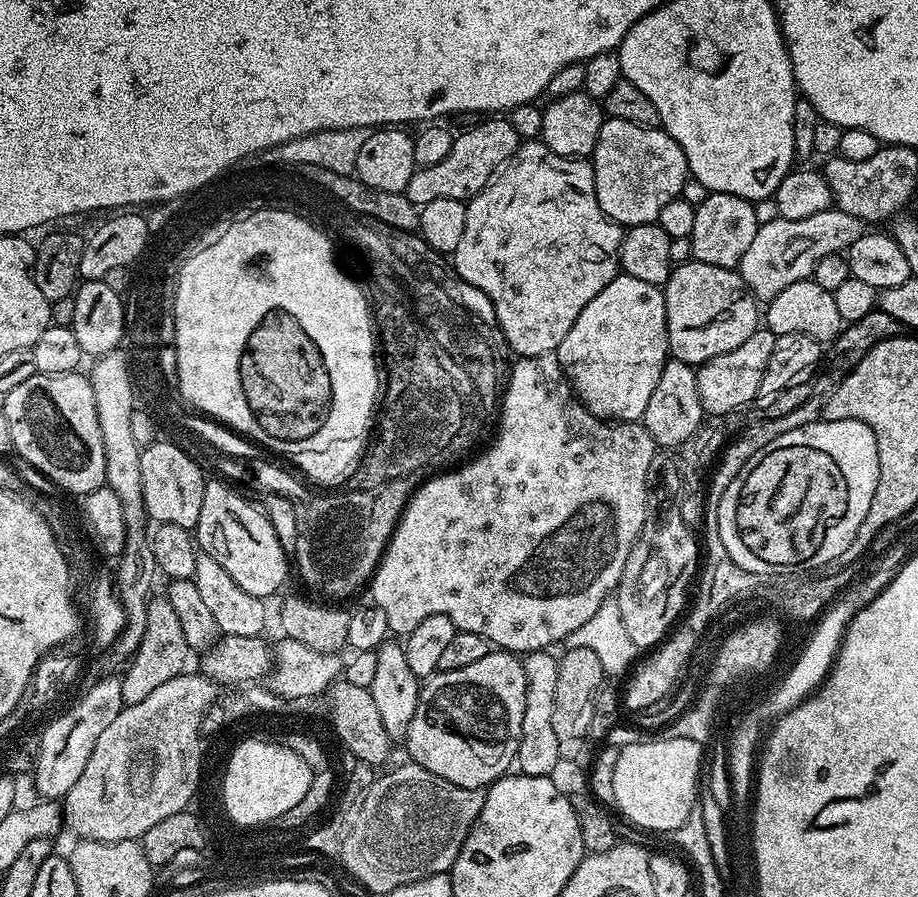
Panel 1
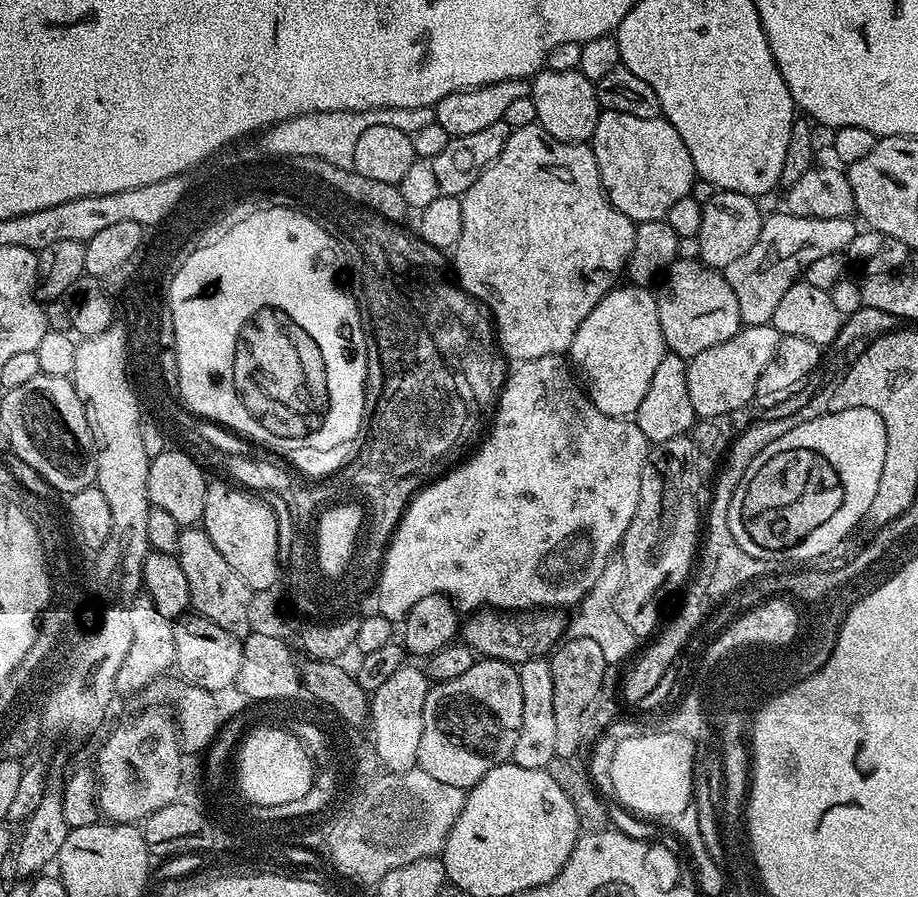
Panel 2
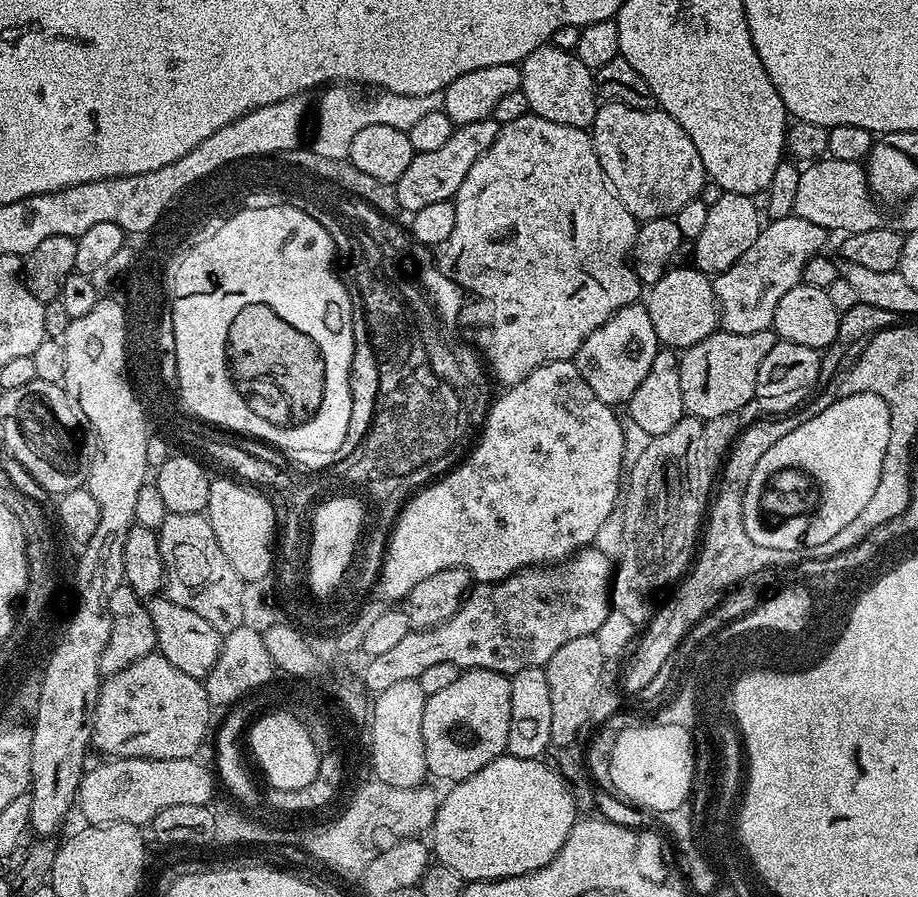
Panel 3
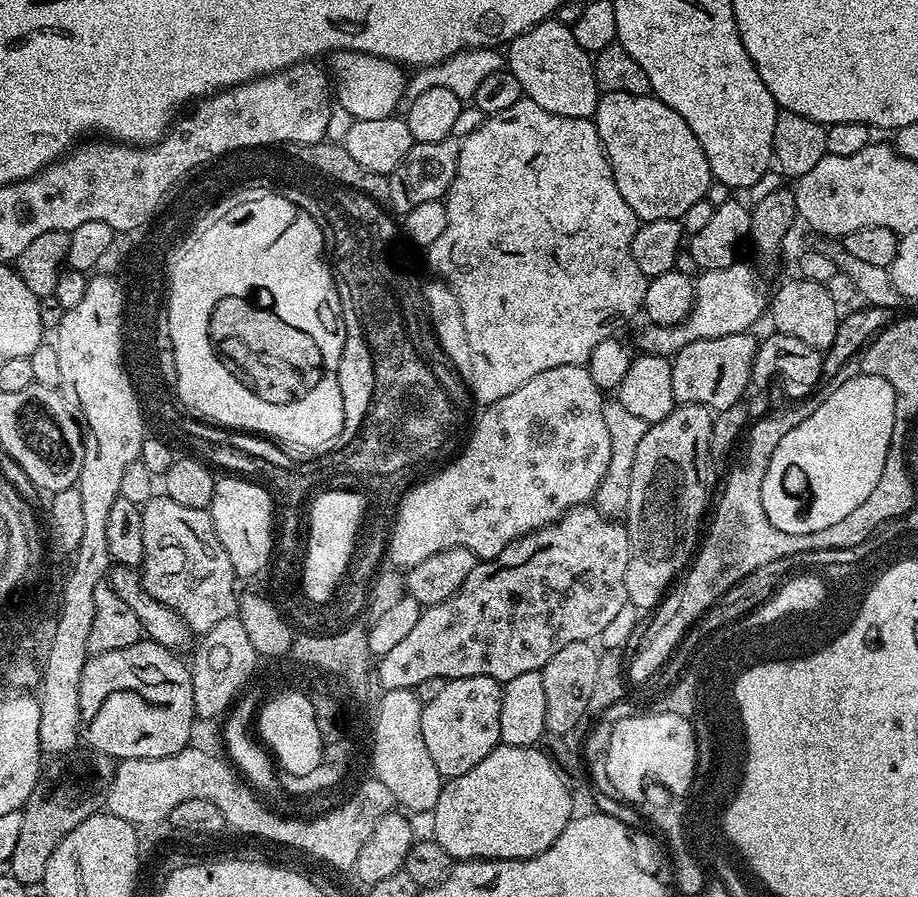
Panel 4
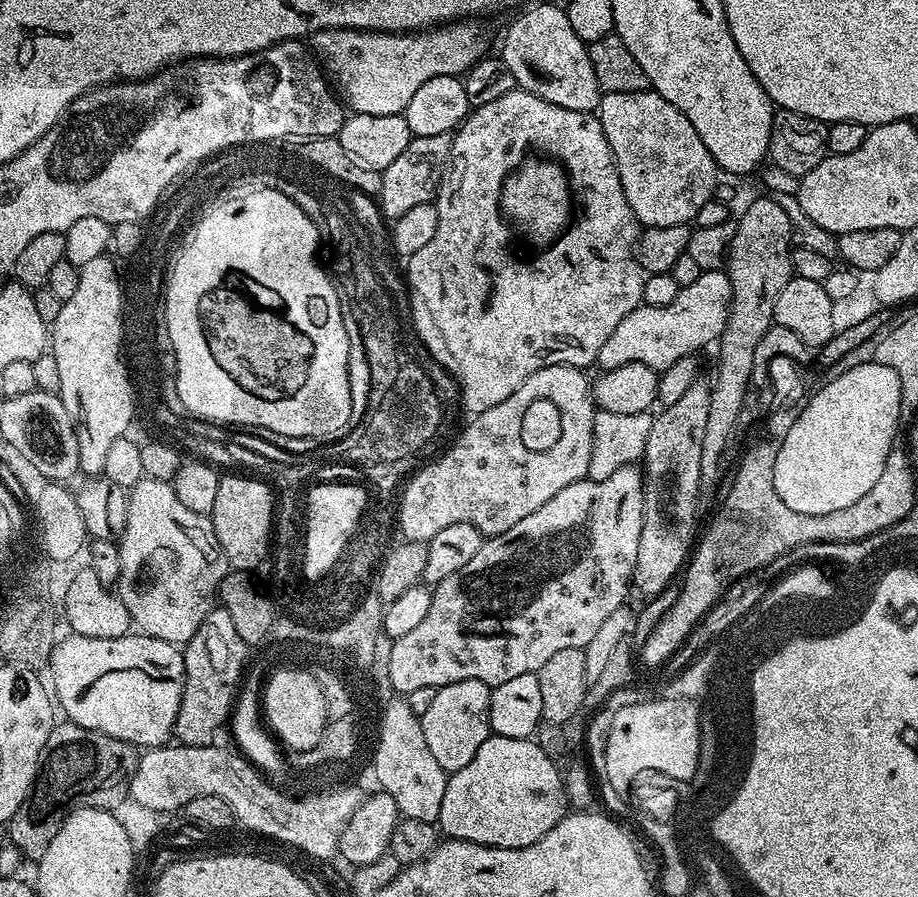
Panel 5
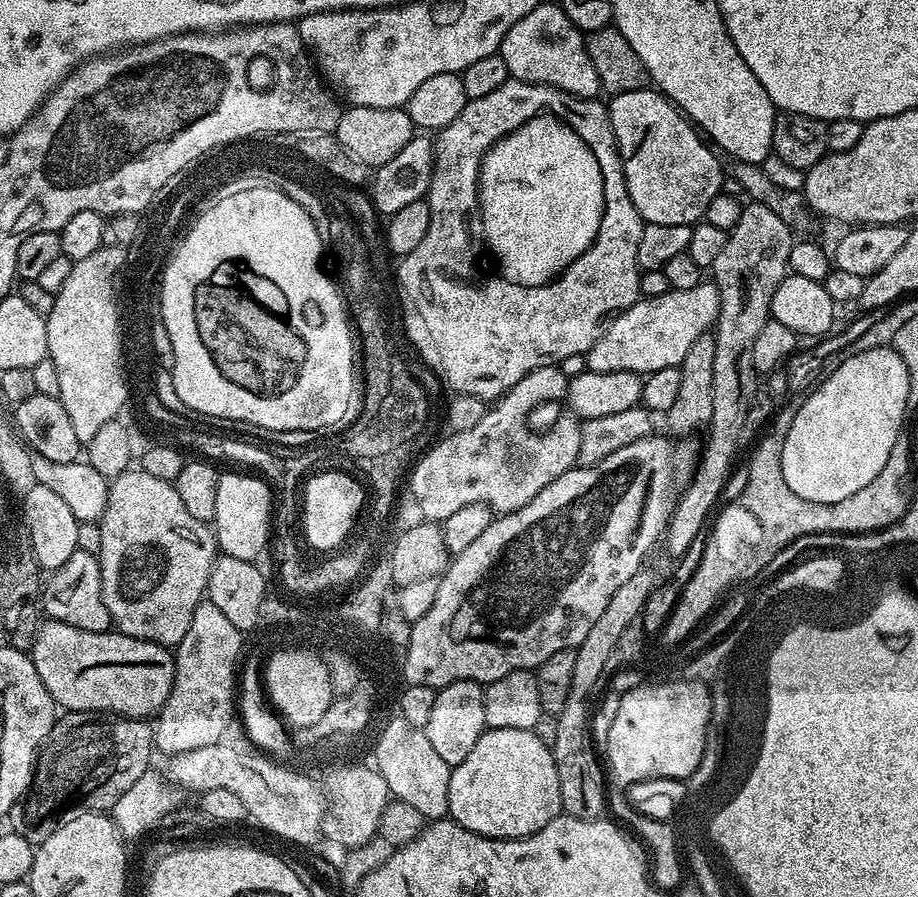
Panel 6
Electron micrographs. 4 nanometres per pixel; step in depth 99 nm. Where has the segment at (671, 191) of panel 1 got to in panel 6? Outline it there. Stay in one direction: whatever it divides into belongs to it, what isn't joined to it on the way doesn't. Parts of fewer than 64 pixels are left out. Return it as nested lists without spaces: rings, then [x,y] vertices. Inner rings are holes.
[[[647,87],[617,92],[609,100],[612,101],[607,101],[606,107],[624,167],[626,190],[640,219],[658,226],[703,221],[710,198],[720,193],[720,183],[725,178],[721,157],[709,147],[692,121],[659,91]]]

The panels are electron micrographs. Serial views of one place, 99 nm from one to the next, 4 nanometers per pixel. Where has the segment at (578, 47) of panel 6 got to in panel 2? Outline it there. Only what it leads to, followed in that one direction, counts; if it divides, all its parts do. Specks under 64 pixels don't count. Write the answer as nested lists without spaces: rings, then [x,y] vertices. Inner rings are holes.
[[[556,68],[553,72],[541,70],[531,77],[531,97],[536,111],[536,123],[541,124],[554,138],[571,144],[591,141],[594,126],[602,111],[596,97],[596,85],[579,70]]]

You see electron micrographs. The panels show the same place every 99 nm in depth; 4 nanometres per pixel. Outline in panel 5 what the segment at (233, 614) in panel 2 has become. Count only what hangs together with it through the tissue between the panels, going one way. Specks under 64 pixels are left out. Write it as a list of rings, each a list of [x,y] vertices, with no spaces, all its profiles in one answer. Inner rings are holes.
[[[147,478],[139,480],[137,484],[130,489],[127,496],[128,509],[124,512],[124,529],[120,532],[120,538],[118,537],[118,545],[121,554],[121,573],[118,574],[114,591],[116,595],[120,597],[122,606],[126,606],[126,610],[130,614],[133,625],[135,625],[143,635],[153,636],[159,640],[165,640],[171,644],[183,646],[188,643],[190,638],[194,638],[198,626],[202,626],[202,622],[217,603],[218,589],[226,575],[226,561],[220,554],[220,543],[212,529],[212,521],[208,516],[194,514],[194,510],[186,510],[186,506],[182,506],[182,502],[178,502],[178,494],[174,494],[172,485],[167,480],[149,480]]]

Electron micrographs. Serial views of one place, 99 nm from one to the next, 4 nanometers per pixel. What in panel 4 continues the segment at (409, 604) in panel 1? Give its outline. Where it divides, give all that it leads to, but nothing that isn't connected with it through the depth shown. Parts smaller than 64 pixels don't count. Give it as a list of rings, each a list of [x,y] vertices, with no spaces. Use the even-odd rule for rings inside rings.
[[[554,366],[554,370],[534,374],[514,394],[506,394],[506,398],[487,405],[471,425],[464,453],[462,448],[455,459],[400,496],[400,509],[395,509],[386,547],[387,555],[392,555],[397,564],[393,565],[407,570],[447,548],[465,548],[480,560],[493,560],[519,536],[546,527],[574,507],[587,505],[610,466],[610,435],[602,416],[605,401],[605,393],[590,378],[587,367]],[[544,415],[548,415],[548,441],[539,444],[532,431]]]

